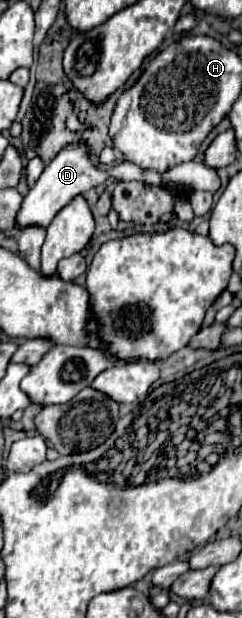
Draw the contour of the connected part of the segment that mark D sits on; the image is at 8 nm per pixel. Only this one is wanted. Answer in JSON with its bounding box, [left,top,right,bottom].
[17,142,107,228]

